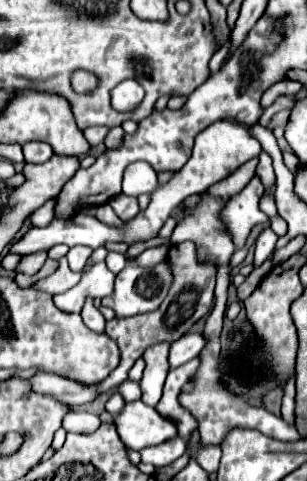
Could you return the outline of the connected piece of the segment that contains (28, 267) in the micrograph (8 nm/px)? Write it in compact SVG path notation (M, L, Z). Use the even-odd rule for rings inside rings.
M36 252L36 254L30 254L30 256L24 256L18 264L18 272L26 272L26 274L34 274L46 260L46 252Z

